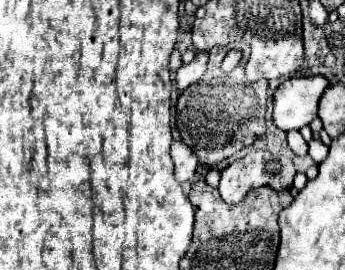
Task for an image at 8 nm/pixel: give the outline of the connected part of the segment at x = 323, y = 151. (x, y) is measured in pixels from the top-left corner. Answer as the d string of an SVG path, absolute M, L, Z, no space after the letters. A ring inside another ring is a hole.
M312 140L308 154L312 156L312 160L314 160L316 164L320 164L320 162L328 156L328 146L324 146L320 140Z

